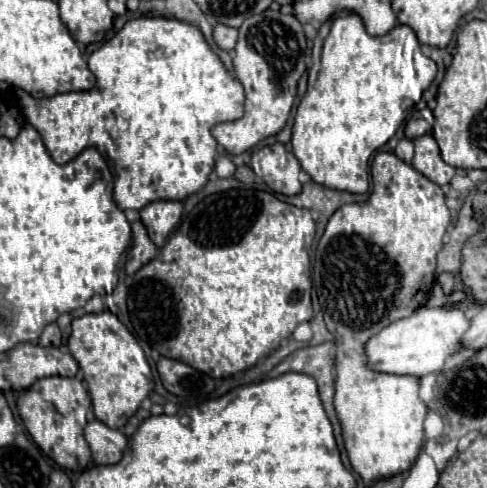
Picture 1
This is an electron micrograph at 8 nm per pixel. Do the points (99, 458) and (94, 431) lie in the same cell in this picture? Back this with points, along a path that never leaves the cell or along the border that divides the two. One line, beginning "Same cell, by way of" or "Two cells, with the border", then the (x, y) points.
Same cell, by way of (102, 445)

